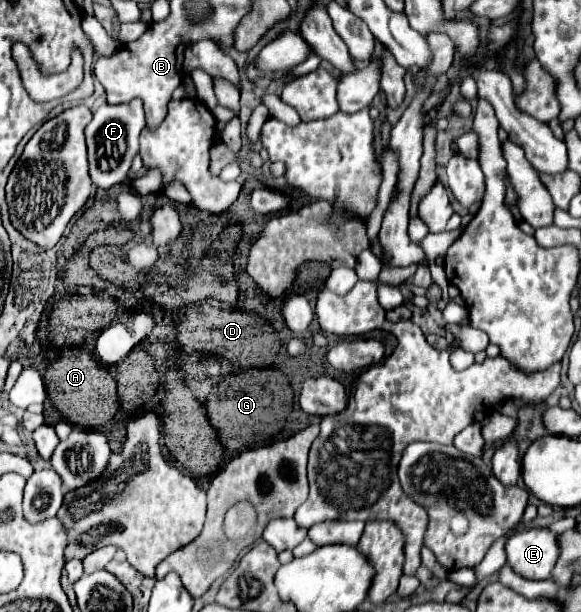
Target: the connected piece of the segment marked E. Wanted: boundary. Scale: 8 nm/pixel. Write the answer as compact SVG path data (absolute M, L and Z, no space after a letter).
M531 527L509 537L507 563L527 579L549 579L559 559L559 539L547 527Z

